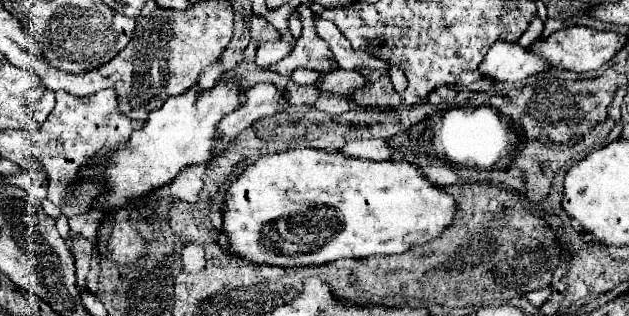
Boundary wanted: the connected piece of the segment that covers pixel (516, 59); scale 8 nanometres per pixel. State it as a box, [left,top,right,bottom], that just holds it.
[480,41,546,83]

